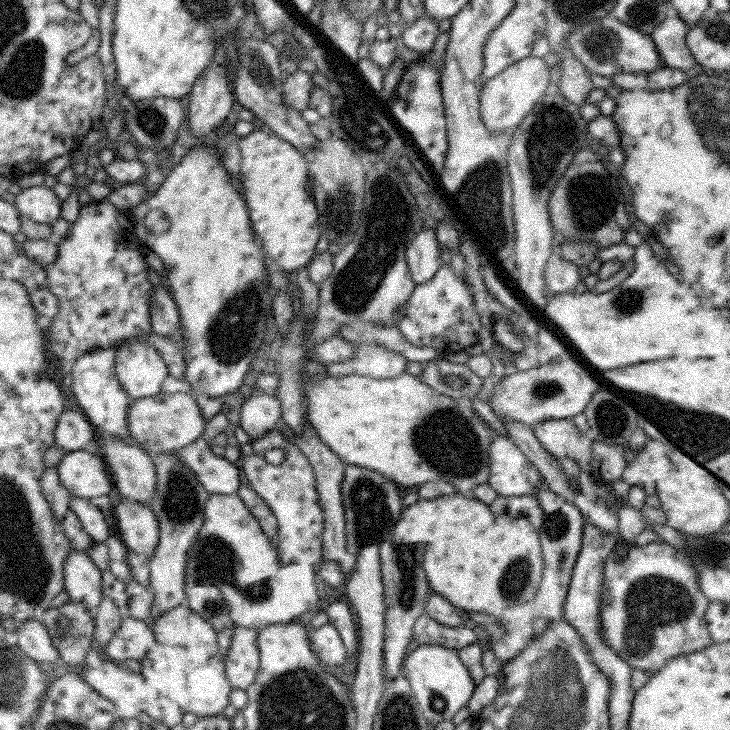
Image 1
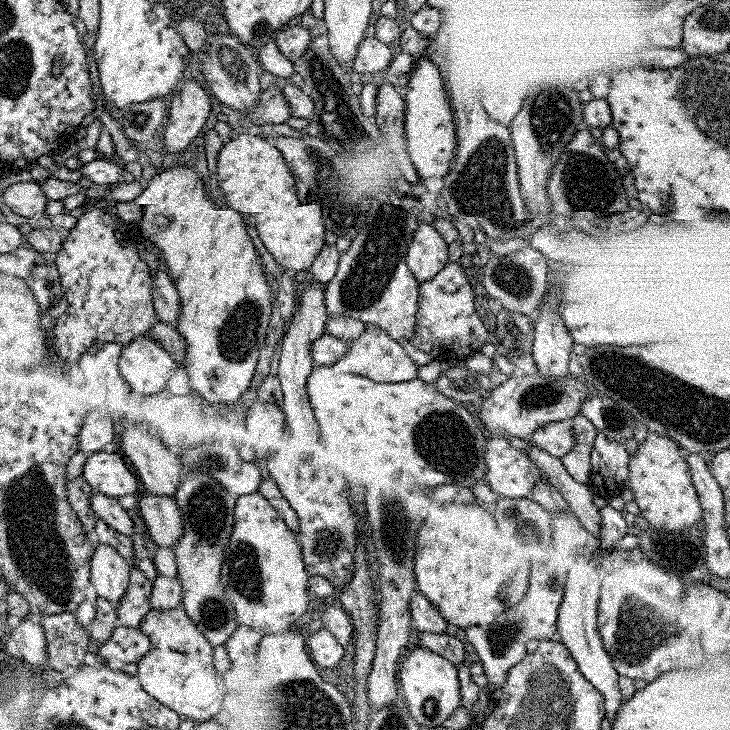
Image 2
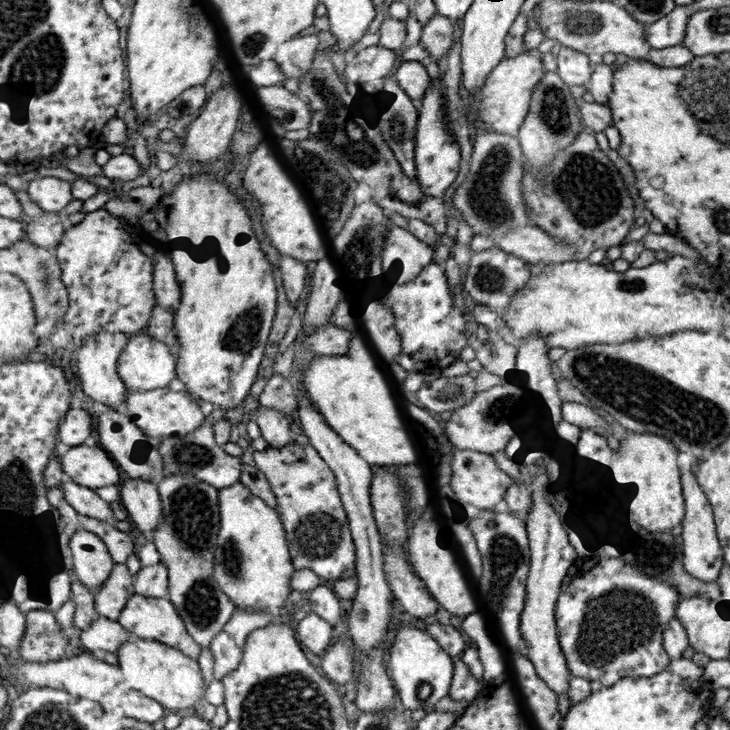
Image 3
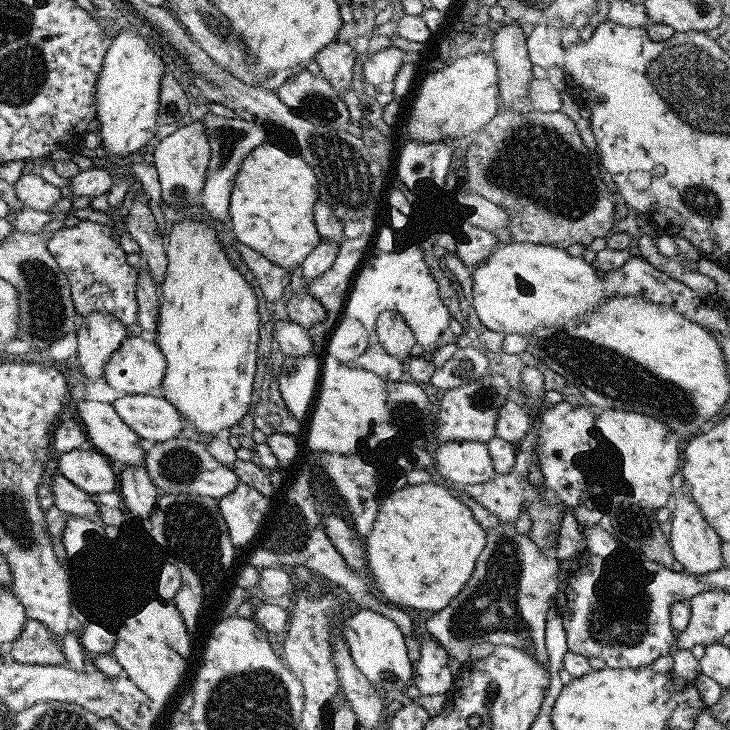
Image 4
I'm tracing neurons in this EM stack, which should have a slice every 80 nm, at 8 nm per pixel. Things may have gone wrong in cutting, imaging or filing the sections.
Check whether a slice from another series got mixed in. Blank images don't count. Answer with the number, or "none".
none

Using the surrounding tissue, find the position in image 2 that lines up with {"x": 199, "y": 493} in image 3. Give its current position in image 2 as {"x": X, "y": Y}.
{"x": 211, "y": 499}

